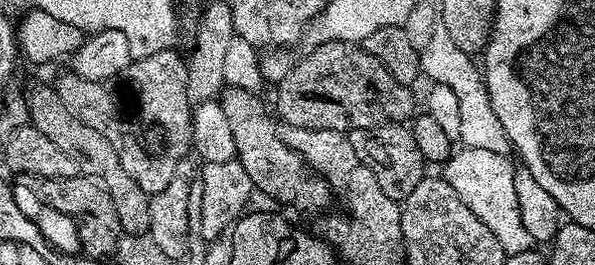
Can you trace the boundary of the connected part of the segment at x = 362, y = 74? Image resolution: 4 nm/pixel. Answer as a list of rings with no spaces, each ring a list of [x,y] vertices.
[[[322,41],[312,48],[316,49],[310,50],[296,66],[293,64],[278,82],[275,112],[283,124],[347,135],[353,129],[404,123],[413,116],[412,108],[416,105],[413,90],[398,83],[359,44]]]

